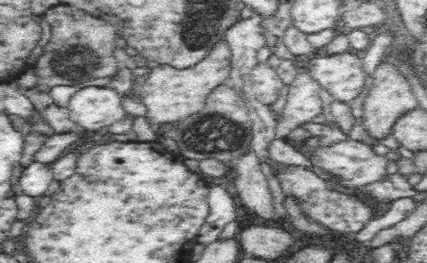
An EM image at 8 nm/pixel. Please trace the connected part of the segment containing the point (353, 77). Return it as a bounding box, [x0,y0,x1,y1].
[307,54,367,105]

